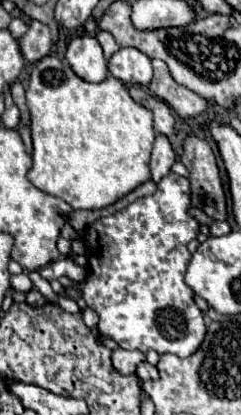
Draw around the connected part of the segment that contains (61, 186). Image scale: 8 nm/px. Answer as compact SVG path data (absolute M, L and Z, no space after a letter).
M47 55L31 69L27 107L31 113L33 137L33 165L27 173L27 179L37 189L63 199L73 209L103 209L131 193L135 187L139 187L139 183L151 179L149 155L155 139L153 115L149 109L129 97L119 79L107 77L101 83L89 83L79 79L67 61Z

